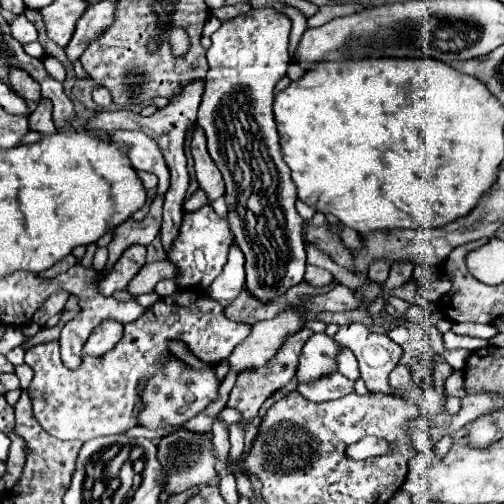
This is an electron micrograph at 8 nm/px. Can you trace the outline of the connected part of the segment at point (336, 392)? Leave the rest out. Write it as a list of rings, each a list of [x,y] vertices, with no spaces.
[[[332,373],[332,377],[320,377],[320,381],[312,381],[312,385],[298,385],[298,393],[310,401],[330,401],[344,397],[354,391],[354,383],[340,373]]]

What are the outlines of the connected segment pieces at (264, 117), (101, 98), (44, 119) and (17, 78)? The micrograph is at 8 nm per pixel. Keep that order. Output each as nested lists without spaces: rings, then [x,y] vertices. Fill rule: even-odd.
[[[252,9],[248,15],[238,15],[236,19],[232,21],[224,21],[222,27],[212,35],[212,45],[206,53],[206,59],[208,59],[208,83],[206,83],[206,91],[202,95],[202,103],[200,103],[200,109],[198,109],[198,123],[200,127],[204,129],[206,133],[206,139],[208,139],[208,153],[210,157],[214,159],[216,167],[220,169],[224,181],[226,181],[226,205],[228,205],[228,223],[230,223],[230,229],[234,233],[234,239],[238,243],[238,247],[242,249],[244,257],[246,257],[246,285],[250,289],[250,293],[254,297],[258,297],[260,301],[270,301],[282,293],[288,291],[288,287],[292,285],[298,285],[302,279],[304,279],[304,269],[306,269],[306,251],[304,251],[304,231],[302,231],[302,225],[304,225],[304,219],[296,213],[294,209],[294,201],[296,201],[296,187],[294,187],[294,181],[290,177],[290,169],[288,165],[284,163],[282,159],[282,153],[280,153],[280,143],[278,143],[278,133],[276,133],[276,123],[274,123],[274,115],[272,115],[272,103],[274,103],[274,87],[276,83],[286,75],[286,67],[290,63],[290,51],[288,51],[288,35],[290,35],[290,19],[276,11],[276,9]]]
[[[96,87],[94,93],[92,93],[92,97],[94,97],[94,101],[96,101],[100,107],[104,107],[104,109],[108,109],[108,107],[112,105],[112,95],[110,95],[108,89],[104,89],[104,87]]]
[[[46,97],[38,103],[36,111],[30,115],[30,129],[40,131],[44,135],[56,133],[56,127],[52,123],[52,101],[48,101]]]
[[[12,69],[10,71],[10,87],[16,95],[20,95],[26,101],[40,101],[40,85],[26,73],[20,69]]]

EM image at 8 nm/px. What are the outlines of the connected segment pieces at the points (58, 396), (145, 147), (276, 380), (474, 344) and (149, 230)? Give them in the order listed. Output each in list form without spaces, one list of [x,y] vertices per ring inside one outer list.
[[[176,291],[168,295],[166,299],[158,299],[154,305],[150,305],[144,315],[132,323],[124,325],[124,335],[118,341],[114,349],[104,353],[102,357],[84,357],[82,365],[76,371],[70,371],[62,365],[60,361],[60,345],[58,341],[48,341],[42,345],[36,345],[34,349],[26,351],[26,363],[34,369],[34,381],[28,387],[32,405],[34,405],[34,415],[44,427],[46,433],[68,441],[68,439],[78,439],[78,441],[88,441],[96,439],[102,435],[114,435],[114,433],[124,433],[126,429],[136,425],[136,415],[140,411],[140,399],[138,399],[138,389],[140,385],[152,377],[152,373],[158,369],[158,359],[168,353],[168,339],[182,339],[190,351],[202,359],[202,361],[222,361],[226,359],[240,341],[248,339],[248,333],[252,333],[252,325],[244,325],[238,321],[232,321],[224,317],[224,307],[208,297],[206,293],[200,291]]]
[[[116,131],[110,135],[110,141],[128,147],[126,157],[130,159],[134,169],[150,171],[160,179],[157,194],[164,197],[170,187],[170,181],[168,181],[170,173],[168,173],[168,167],[164,163],[164,157],[162,157],[158,145],[142,131]]]
[[[302,329],[300,333],[294,333],[292,337],[288,337],[288,341],[284,341],[284,345],[280,347],[280,353],[276,353],[276,357],[272,357],[272,361],[268,361],[268,365],[264,365],[264,369],[248,369],[248,373],[238,375],[238,381],[234,385],[234,389],[230,391],[230,399],[228,399],[228,407],[236,407],[242,411],[242,425],[246,425],[260,409],[260,405],[264,403],[264,399],[268,395],[272,395],[276,389],[284,387],[292,375],[296,373],[296,365],[298,365],[298,357],[300,357],[300,349],[304,347],[304,343],[308,341],[308,337],[312,335],[310,329]]]
[[[452,331],[444,333],[444,347],[446,349],[468,349],[468,351],[476,351],[476,349],[482,349],[486,347],[488,341],[486,339],[472,339],[472,337],[462,337],[462,335],[456,335]]]
[[[156,197],[154,203],[150,205],[150,213],[144,221],[136,223],[136,221],[124,221],[122,225],[118,225],[114,229],[114,237],[108,243],[108,261],[106,261],[106,271],[112,269],[112,265],[118,261],[118,257],[122,255],[124,249],[128,249],[134,243],[140,245],[148,245],[154,241],[158,229],[162,223],[162,199]]]

